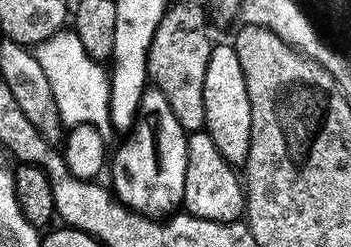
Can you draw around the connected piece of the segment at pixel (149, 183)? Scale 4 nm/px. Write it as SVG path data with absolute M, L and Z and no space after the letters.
M155 87L145 90L141 106L137 112L137 120L131 130L129 142L111 157L111 173L113 169L112 192L116 200L127 209L146 219L169 219L184 206L185 188L187 187L187 147L189 138L183 127L179 127L179 119L175 119L175 111L171 111L171 103Z

